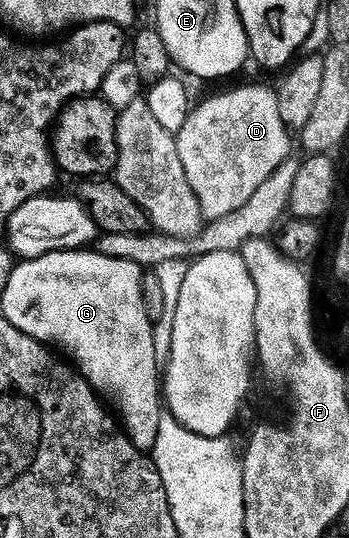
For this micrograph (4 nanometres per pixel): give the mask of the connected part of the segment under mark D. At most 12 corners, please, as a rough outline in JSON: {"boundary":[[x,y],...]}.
{"boundary":[[272,86],[209,95],[175,132],[206,220],[290,158]]}

